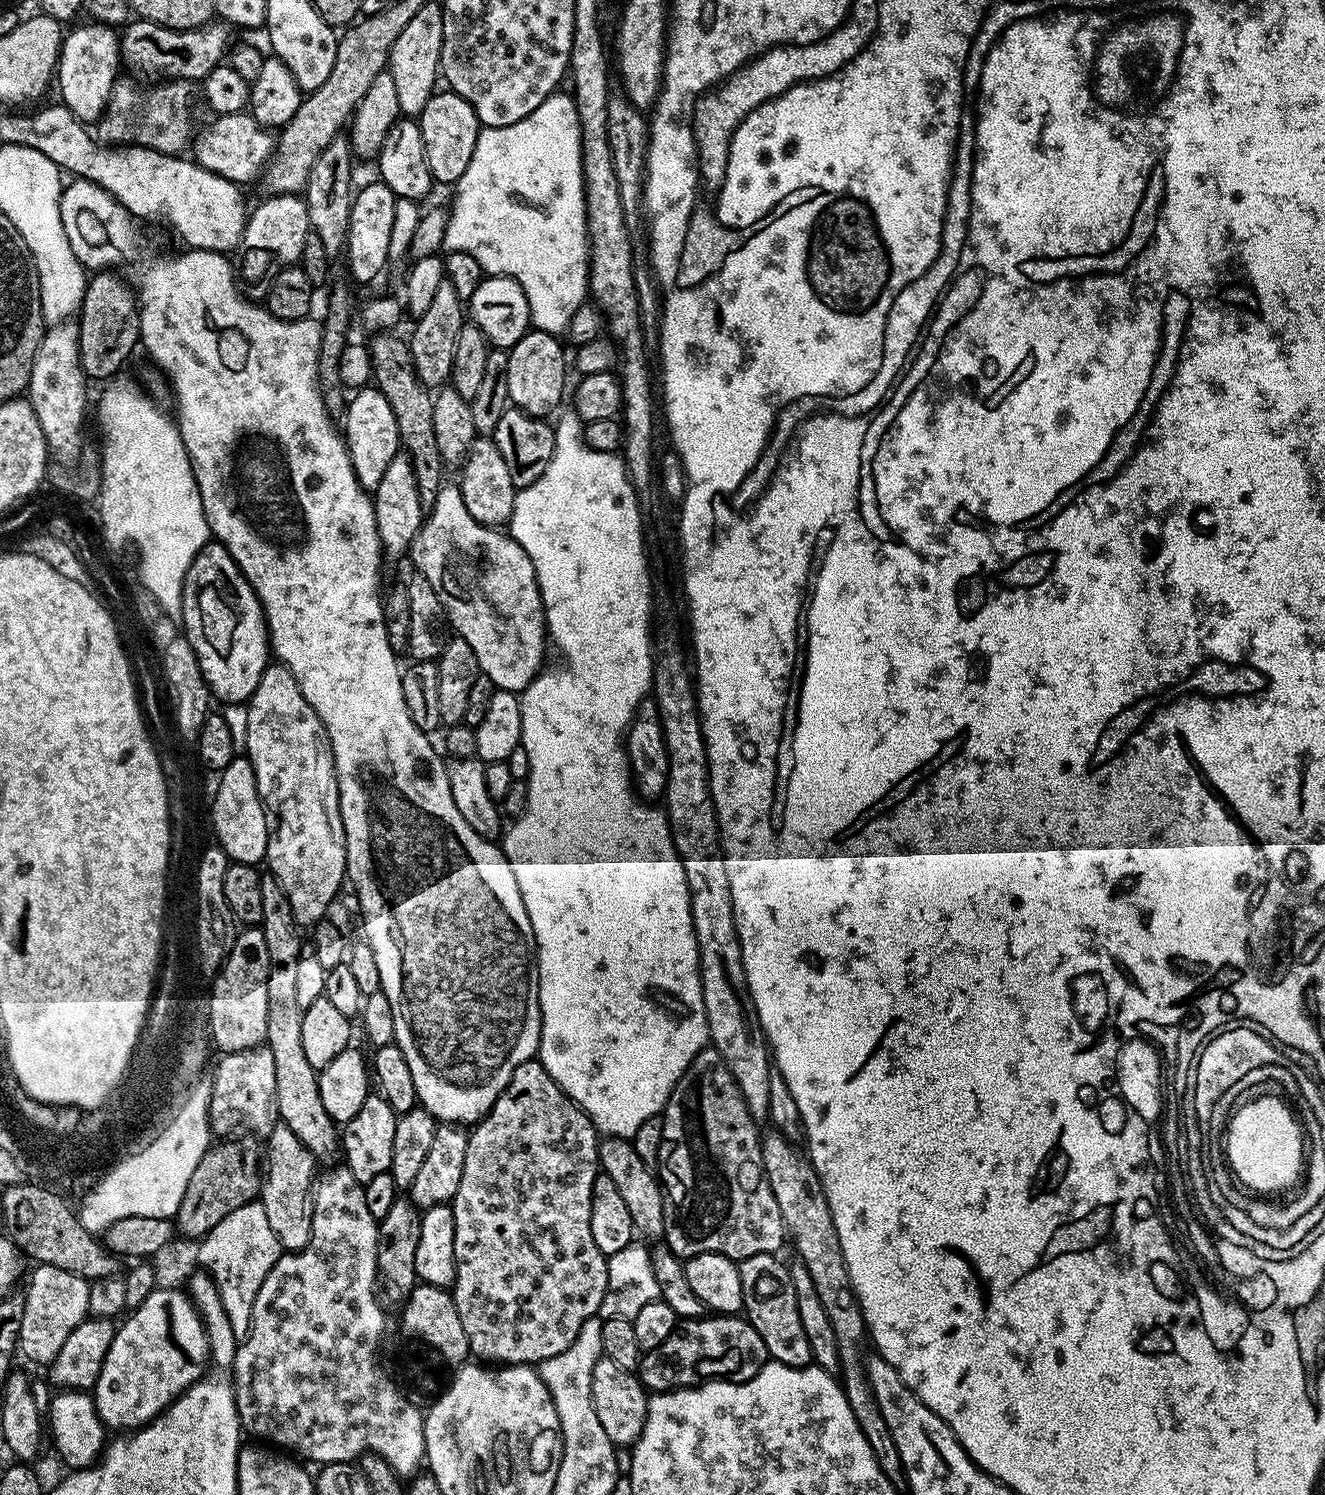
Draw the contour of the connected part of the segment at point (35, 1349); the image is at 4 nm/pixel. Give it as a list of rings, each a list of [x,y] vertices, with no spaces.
[[[37,1263],[33,1268],[28,1292],[23,1293],[19,1351],[26,1359],[48,1366],[54,1358],[58,1358],[58,1350],[62,1350],[66,1338],[70,1338],[73,1330],[88,1316],[89,1281],[57,1266]]]

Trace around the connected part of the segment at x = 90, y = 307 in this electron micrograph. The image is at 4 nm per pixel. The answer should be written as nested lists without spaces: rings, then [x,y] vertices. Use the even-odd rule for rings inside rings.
[[[100,270],[95,273],[96,276],[87,281],[86,287],[84,289],[84,301],[80,303],[80,310],[78,313],[78,327],[80,330],[80,365],[82,366],[82,370],[84,371],[85,377],[89,381],[92,380],[104,380],[107,381],[109,378],[107,376],[112,376],[115,374],[116,371],[119,370],[120,367],[123,366],[124,363],[128,360],[128,355],[132,352],[132,347],[137,347],[138,341],[140,339],[140,309],[138,307],[138,300],[137,297],[134,295],[133,289],[132,292],[128,289],[128,284],[126,281],[123,280],[122,277],[116,276],[120,275],[117,274],[115,271],[112,270]]]

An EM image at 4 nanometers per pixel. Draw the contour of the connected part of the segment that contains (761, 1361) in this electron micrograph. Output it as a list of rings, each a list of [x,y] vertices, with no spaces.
[[[708,1314],[699,1319],[681,1319],[670,1338],[666,1338],[660,1348],[641,1355],[638,1375],[640,1383],[653,1393],[671,1392],[674,1388],[691,1388],[710,1380],[731,1380],[734,1384],[741,1384],[757,1376],[769,1360],[762,1334],[758,1334],[758,1330],[754,1330],[747,1319],[736,1314]]]

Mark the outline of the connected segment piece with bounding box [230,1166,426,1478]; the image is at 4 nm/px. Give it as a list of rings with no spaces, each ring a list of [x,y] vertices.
[[[346,1166],[332,1168],[328,1173],[321,1175],[314,1185],[312,1194],[312,1233],[310,1242],[299,1252],[288,1252],[266,1274],[258,1294],[254,1298],[254,1310],[252,1311],[252,1327],[248,1329],[248,1338],[237,1347],[236,1361],[233,1362],[230,1375],[236,1390],[236,1409],[240,1415],[240,1426],[249,1437],[260,1442],[267,1442],[280,1450],[287,1450],[305,1461],[317,1460],[317,1465],[346,1464],[355,1461],[364,1452],[373,1452],[386,1462],[398,1473],[401,1478],[412,1478],[417,1475],[416,1467],[425,1463],[424,1455],[424,1417],[423,1411],[419,1412],[417,1405],[409,1400],[402,1391],[399,1383],[383,1368],[376,1364],[372,1368],[372,1376],[376,1380],[352,1380],[352,1376],[360,1376],[368,1368],[368,1363],[380,1352],[380,1343],[384,1340],[384,1327],[388,1320],[384,1317],[385,1305],[378,1299],[376,1277],[376,1229],[378,1221],[370,1209],[366,1206],[366,1194],[364,1185],[354,1178],[354,1174]]]

